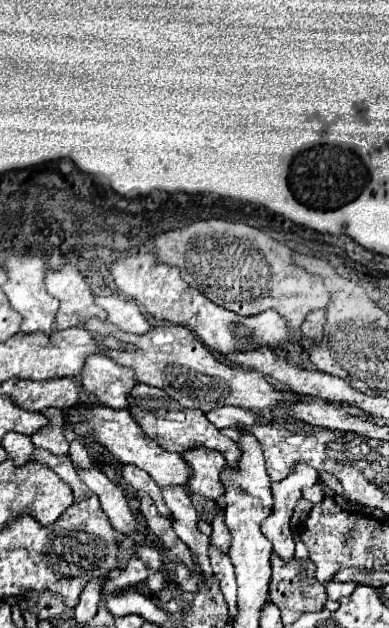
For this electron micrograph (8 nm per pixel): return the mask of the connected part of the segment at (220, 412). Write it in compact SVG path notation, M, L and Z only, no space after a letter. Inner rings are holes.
M215 407L211 409L209 413L205 413L205 417L217 427L217 429L225 429L225 427L239 427L239 425L255 425L259 423L259 419L249 413L249 411L243 411L239 407Z

